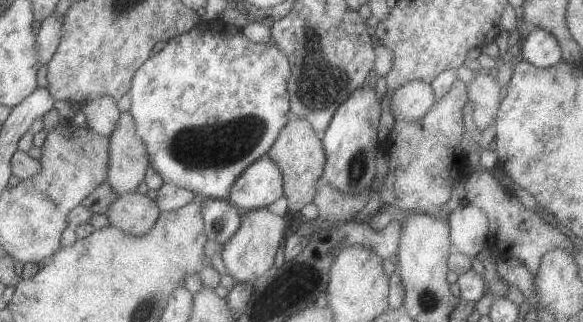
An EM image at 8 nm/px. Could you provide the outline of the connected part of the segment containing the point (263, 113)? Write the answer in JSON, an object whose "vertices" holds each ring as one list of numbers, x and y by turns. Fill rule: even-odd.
{"vertices":[[222,19,214,20,212,22,212,31,210,26,202,24,198,28,193,28,187,33,174,36,168,40,167,44,157,54,150,55,146,62,138,68,129,90,130,98,132,98,132,106,130,112,136,124,136,134,142,138,150,164,160,176,164,183,172,183,180,188,190,190,198,198,224,198,228,199,230,196,230,188,238,175,242,174,250,164,256,162,260,157,268,154,274,141,278,138,282,128,290,122,290,92,288,90,288,81,290,80,291,66,290,60,286,58,286,54,276,46,276,42,272,39,270,42,256,44,246,36,239,28,227,25]]}

